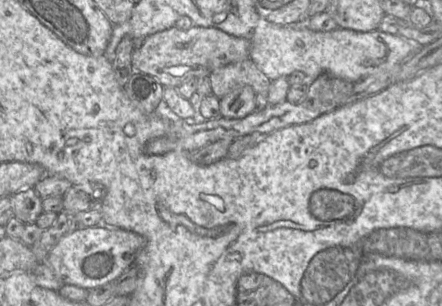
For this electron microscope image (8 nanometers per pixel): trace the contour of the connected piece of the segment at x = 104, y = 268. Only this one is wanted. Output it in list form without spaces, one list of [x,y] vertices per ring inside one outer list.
[[[104,224],[92,227],[79,226],[55,244],[45,261],[63,284],[90,290],[112,282],[121,275],[134,263],[136,255],[145,244],[146,240],[142,235],[120,227],[109,227]]]

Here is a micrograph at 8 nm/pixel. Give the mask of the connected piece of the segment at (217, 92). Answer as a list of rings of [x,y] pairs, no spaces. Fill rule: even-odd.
[[[250,59],[228,64],[210,74],[213,94],[221,99],[238,87],[249,85],[256,94],[268,94],[271,80]]]

